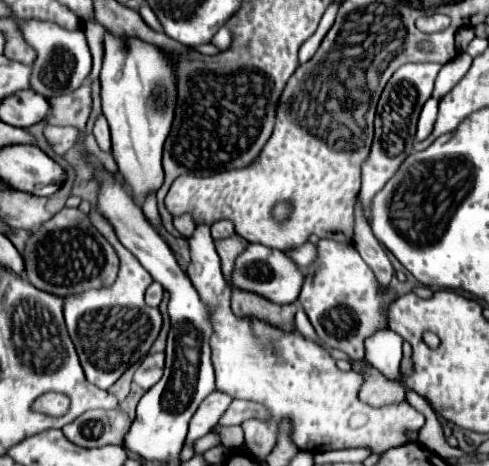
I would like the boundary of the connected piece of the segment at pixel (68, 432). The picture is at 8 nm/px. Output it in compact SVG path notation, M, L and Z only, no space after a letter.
M89 410L75 422L63 428L67 440L81 448L99 448L107 444L125 444L125 432L129 430L129 418L125 412L115 410Z

